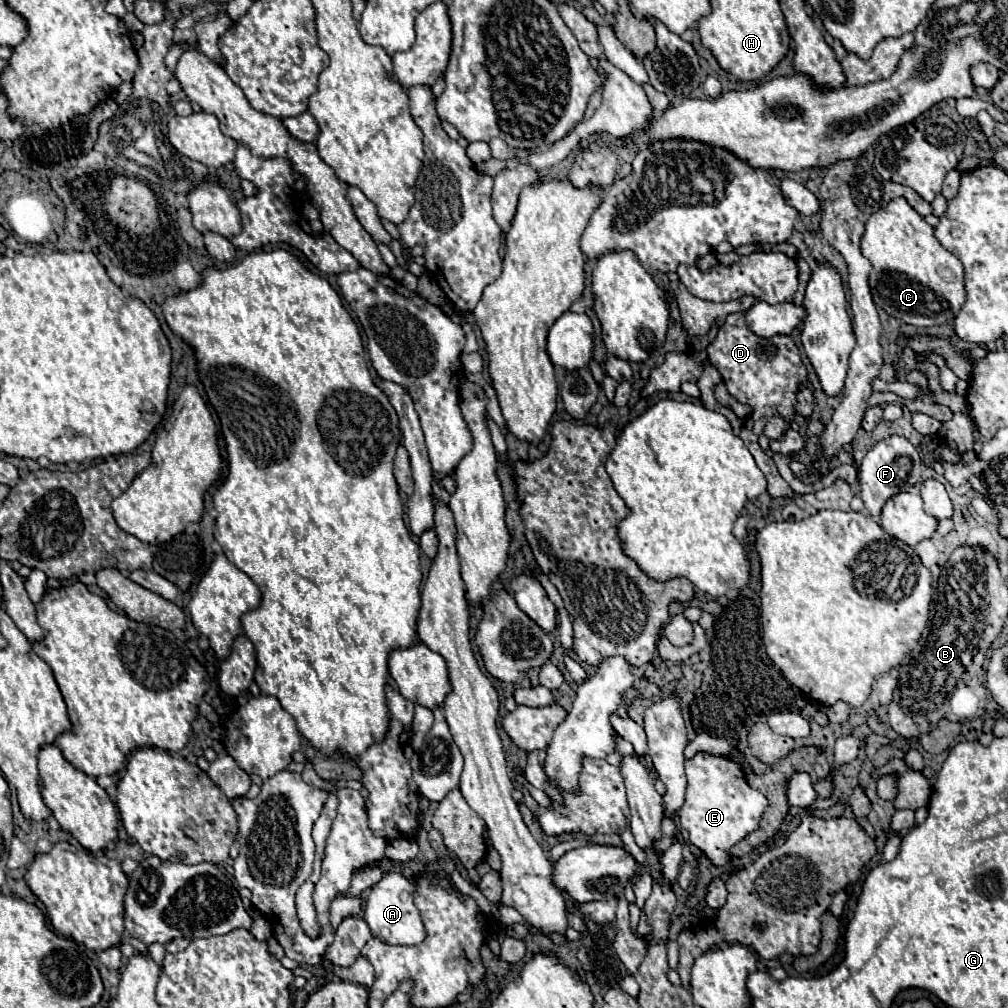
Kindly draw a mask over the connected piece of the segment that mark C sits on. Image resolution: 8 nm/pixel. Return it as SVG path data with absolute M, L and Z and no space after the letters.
M893 199L865 223L861 251L871 261L871 295L877 307L913 327L953 323L965 305L963 263L935 237L935 229L903 199Z

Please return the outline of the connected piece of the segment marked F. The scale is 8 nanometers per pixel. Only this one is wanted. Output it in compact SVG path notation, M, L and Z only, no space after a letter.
M889 437L879 441L869 453L863 457L863 463L859 467L859 489L861 489L861 499L865 507L869 509L871 517L879 521L881 509L887 503L889 497L901 493L901 491L915 491L917 483L921 479L921 459L917 449L905 439L905 437Z

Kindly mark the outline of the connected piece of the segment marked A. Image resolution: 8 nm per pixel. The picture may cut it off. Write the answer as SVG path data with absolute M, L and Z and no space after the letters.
M387 873L377 885L371 887L371 893L365 903L363 919L367 921L375 937L379 937L389 945L417 945L427 937L413 895L415 895L415 881L399 873Z

